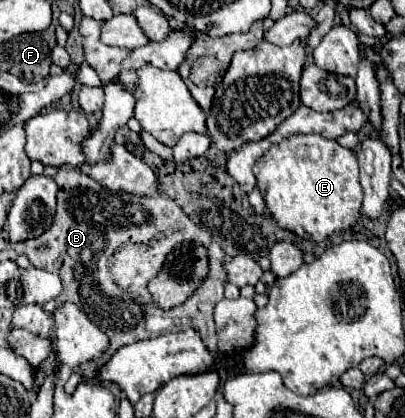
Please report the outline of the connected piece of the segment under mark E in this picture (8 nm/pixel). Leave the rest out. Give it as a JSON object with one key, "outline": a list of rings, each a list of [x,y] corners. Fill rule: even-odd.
{"outline":[[[319,134],[293,136],[291,140],[271,146],[253,166],[253,174],[263,192],[267,210],[277,224],[295,232],[299,238],[321,242],[333,232],[347,230],[359,218],[363,190],[359,184],[357,158],[347,148],[343,148],[341,154],[335,140],[321,138]]]}

